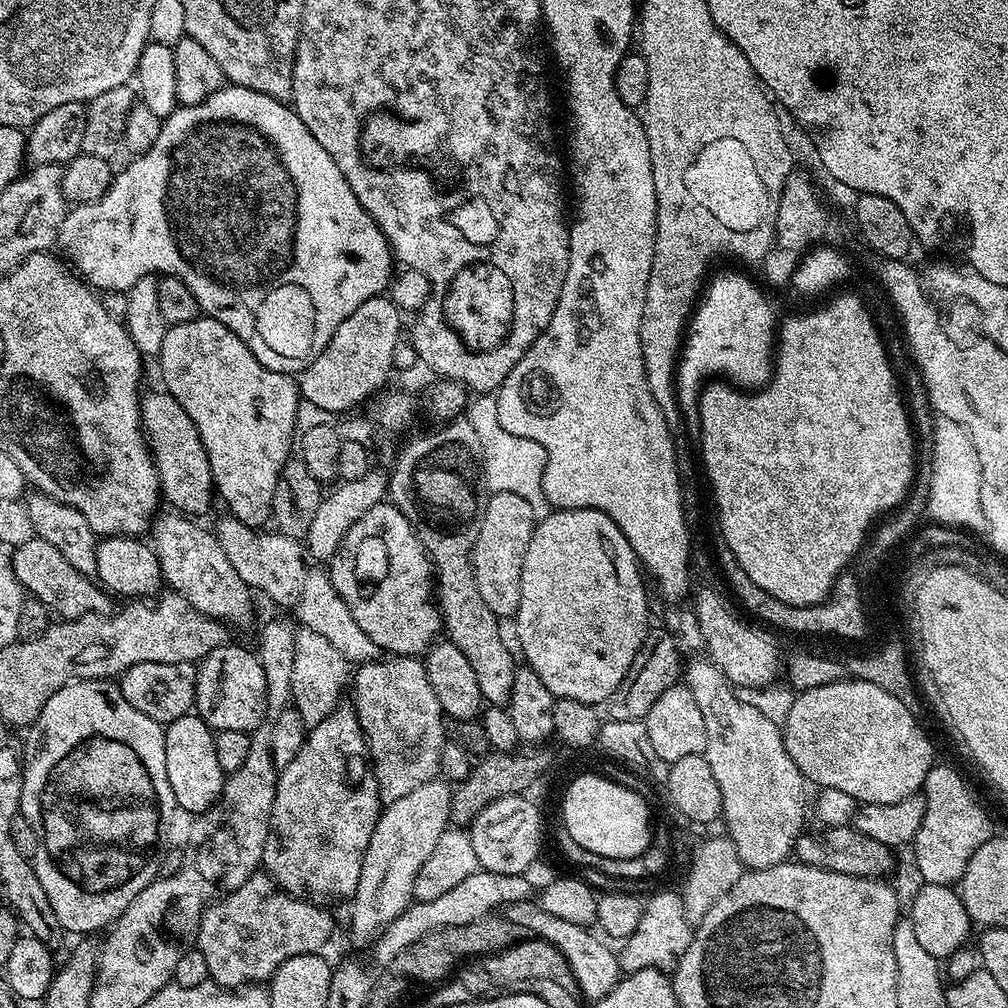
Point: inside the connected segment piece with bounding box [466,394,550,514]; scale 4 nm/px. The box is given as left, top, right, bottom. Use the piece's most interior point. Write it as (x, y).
(512, 463)

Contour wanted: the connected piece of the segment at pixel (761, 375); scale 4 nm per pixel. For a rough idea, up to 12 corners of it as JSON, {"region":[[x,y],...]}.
{"region":[[740,272],[707,281],[676,366],[683,435],[700,391],[772,378],[778,316]]}

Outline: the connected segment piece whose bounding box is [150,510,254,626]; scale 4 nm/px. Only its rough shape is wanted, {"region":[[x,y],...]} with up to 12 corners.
{"region":[[183,512],[150,525],[163,583],[228,626],[253,589],[215,531]]}

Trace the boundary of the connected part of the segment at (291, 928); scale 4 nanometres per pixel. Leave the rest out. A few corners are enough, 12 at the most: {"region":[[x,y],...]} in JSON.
{"region":[[263,870],[205,907],[194,947],[235,990],[319,953],[327,907]]}

